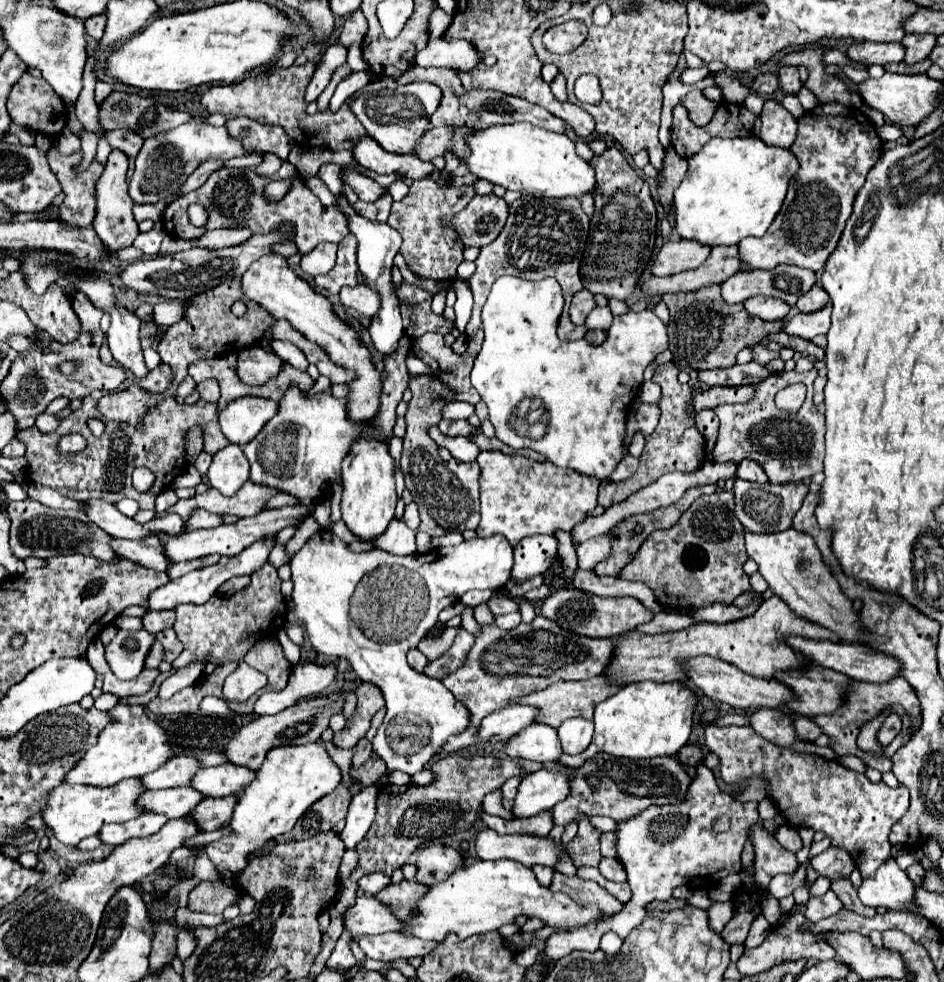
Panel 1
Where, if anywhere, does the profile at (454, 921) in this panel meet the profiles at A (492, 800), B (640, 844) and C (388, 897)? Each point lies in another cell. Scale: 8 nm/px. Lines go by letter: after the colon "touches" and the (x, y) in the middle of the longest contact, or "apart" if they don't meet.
A: apart
B: touches (583, 926)
C: touches (416, 905)

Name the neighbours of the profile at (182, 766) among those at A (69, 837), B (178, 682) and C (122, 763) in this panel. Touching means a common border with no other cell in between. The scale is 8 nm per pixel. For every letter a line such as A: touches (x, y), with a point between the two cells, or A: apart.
A: touches (143, 784)
B: apart
C: touches (160, 766)

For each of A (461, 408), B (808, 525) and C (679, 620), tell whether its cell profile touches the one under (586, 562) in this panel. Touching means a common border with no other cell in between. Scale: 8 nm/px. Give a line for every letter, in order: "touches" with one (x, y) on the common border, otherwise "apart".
A: apart
B: apart
C: apart

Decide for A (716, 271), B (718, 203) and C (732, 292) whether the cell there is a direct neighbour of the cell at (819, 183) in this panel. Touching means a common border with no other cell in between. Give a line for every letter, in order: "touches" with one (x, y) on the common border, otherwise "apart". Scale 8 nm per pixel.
A: touches (739, 257)
B: touches (783, 201)
C: touches (777, 265)

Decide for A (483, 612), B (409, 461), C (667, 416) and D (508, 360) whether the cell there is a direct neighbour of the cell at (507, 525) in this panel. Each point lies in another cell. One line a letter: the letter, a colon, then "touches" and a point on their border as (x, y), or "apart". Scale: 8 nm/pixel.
A: apart
B: touches (479, 493)
C: touches (598, 494)
D: touches (571, 469)

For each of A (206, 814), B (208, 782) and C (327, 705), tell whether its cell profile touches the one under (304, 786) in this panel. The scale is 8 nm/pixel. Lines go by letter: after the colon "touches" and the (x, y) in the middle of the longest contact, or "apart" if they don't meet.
A: touches (234, 810)
B: touches (250, 782)
C: touches (285, 745)

